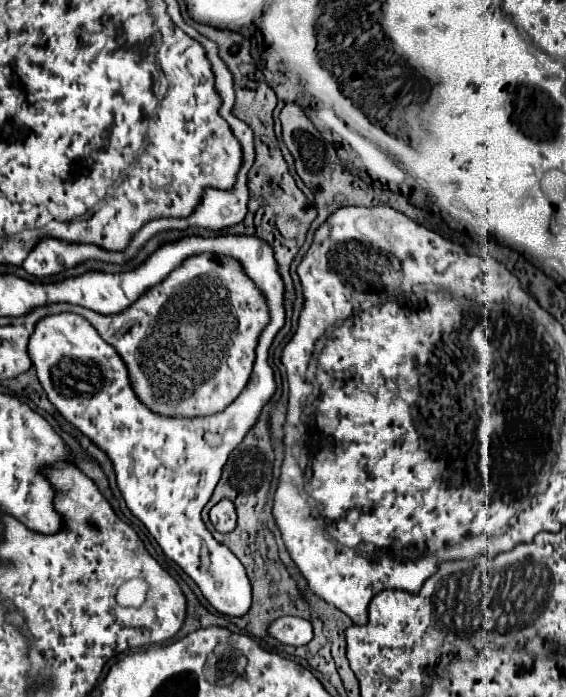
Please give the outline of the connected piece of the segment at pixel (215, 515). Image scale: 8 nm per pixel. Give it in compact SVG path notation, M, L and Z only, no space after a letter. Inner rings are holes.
M220 500L212 510L210 510L210 522L220 534L228 534L236 528L236 508L230 500Z

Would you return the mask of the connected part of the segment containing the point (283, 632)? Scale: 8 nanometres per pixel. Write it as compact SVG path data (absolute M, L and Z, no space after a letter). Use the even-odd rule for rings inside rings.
M282 616L268 626L268 634L288 646L306 646L312 640L312 624L298 616Z

